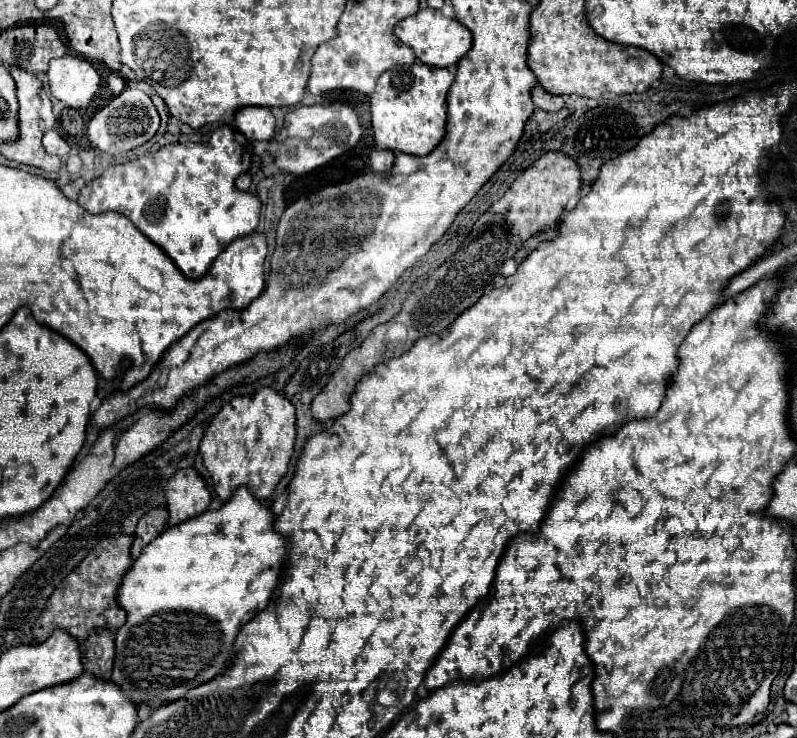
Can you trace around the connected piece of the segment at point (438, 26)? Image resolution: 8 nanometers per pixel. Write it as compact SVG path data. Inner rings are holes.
M430 7L420 9L418 13L414 13L406 19L402 19L400 23L396 23L394 25L394 35L404 45L414 49L416 59L420 63L426 63L426 65L432 65L432 67L452 67L472 47L472 35L462 23L458 23L456 19L448 19L440 11L430 9Z

